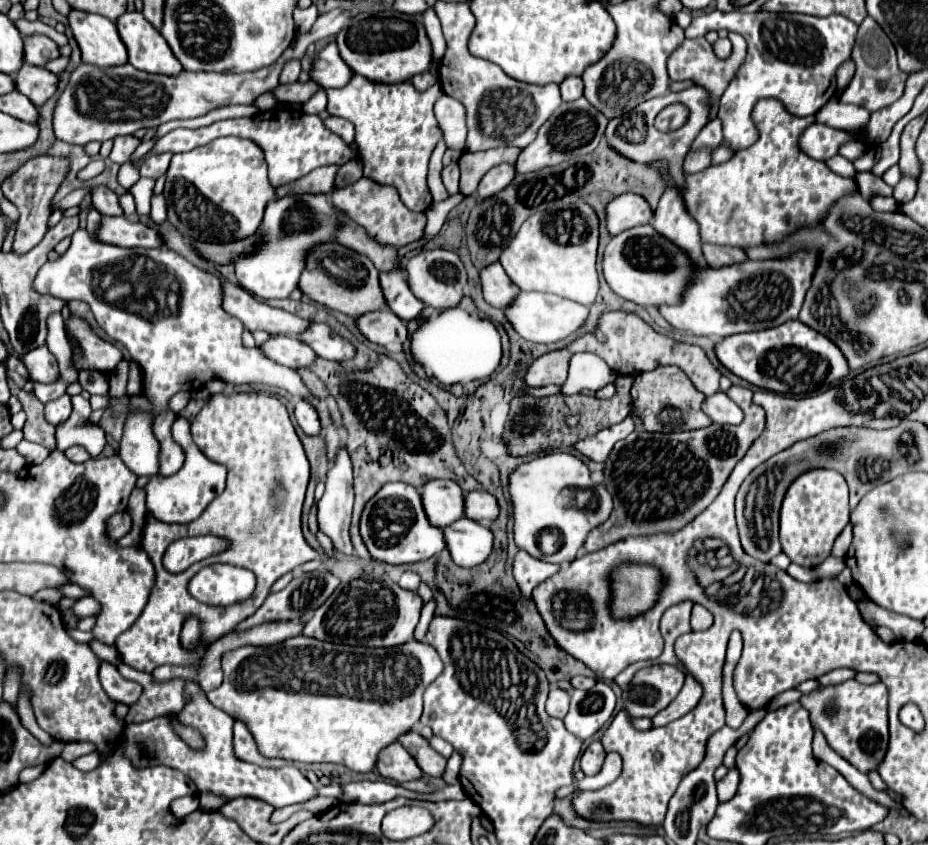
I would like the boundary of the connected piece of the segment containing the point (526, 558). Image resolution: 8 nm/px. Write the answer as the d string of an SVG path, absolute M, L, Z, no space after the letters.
M518 549L516 557L514 557L514 563L512 563L512 573L514 573L514 579L516 579L524 599L530 599L532 589L538 583L542 583L544 579L548 579L550 575L554 575L558 569L560 569L560 565L534 559L532 555L528 555L522 549Z

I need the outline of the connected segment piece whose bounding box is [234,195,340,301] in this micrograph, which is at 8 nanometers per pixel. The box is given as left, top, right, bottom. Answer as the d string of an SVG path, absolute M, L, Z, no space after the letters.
M288 195L268 203L260 225L260 235L264 235L260 237L260 249L254 255L238 259L234 265L240 287L266 301L286 299L298 287L308 249L320 241L330 241L340 227L336 211L328 195Z

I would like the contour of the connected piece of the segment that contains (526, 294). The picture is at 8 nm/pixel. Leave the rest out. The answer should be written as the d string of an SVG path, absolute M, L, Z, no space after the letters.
M522 291L506 309L506 319L512 323L514 331L532 343L556 343L572 335L588 317L588 307L574 303L570 299L550 295L550 293L536 293L536 291Z

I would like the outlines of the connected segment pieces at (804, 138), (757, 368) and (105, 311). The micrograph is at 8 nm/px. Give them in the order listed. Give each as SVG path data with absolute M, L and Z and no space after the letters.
M812 123L810 127L804 129L804 133L798 139L800 149L808 157L818 159L818 161L826 161L826 159L834 157L838 147L842 143L848 143L848 141L852 141L848 133L836 131L828 125L822 125L822 123Z
M798 319L768 331L730 335L716 343L714 351L718 361L736 377L782 395L816 395L848 375L848 361L840 349Z
M78 229L72 235L72 243L70 243L68 251L64 255L60 255L56 261L44 263L44 267L40 267L32 285L34 285L34 291L38 291L42 295L52 295L62 301L82 299L92 307L98 325L112 339L120 341L130 351L132 361L140 363L142 375L144 375L144 397L156 407L156 411L164 411L168 405L168 399L172 395L176 395L178 391L202 389L210 379L222 379L232 385L264 383L264 385L280 387L280 389L286 389L292 395L312 403L312 407L318 411L318 417L320 417L328 463L332 465L332 459L336 459L336 451L340 451L342 443L340 443L338 427L332 421L330 411L320 405L320 399L308 391L308 387L304 385L304 381L300 379L300 375L294 369L272 363L270 359L264 357L264 353L258 347L254 347L254 349L242 347L244 325L240 323L240 319L222 311L222 287L220 287L218 277L192 265L180 253L166 249L166 247L124 249L124 247L100 245L86 231Z

